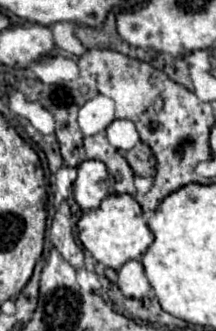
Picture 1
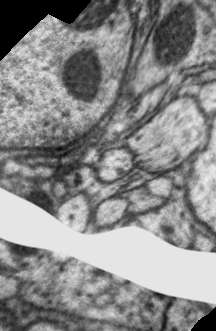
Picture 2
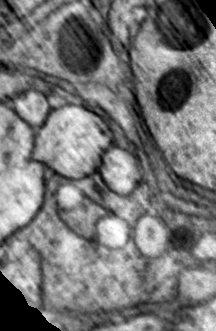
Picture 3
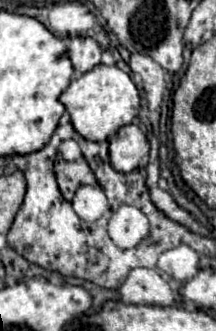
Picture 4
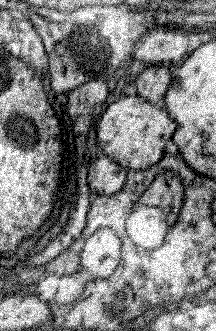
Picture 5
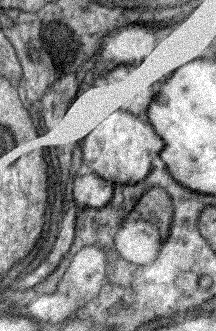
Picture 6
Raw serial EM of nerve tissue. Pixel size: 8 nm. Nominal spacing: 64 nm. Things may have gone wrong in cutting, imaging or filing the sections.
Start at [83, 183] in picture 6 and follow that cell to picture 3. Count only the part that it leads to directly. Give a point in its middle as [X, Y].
[121, 173]

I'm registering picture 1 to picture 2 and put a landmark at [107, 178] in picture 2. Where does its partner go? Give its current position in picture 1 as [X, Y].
[96, 165]

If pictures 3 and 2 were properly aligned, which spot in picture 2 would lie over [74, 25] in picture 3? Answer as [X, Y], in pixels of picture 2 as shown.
[183, 14]

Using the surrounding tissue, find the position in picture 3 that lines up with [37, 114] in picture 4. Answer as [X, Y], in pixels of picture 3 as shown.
[19, 183]

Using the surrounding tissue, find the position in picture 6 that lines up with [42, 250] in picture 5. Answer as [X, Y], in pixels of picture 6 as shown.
[34, 271]

